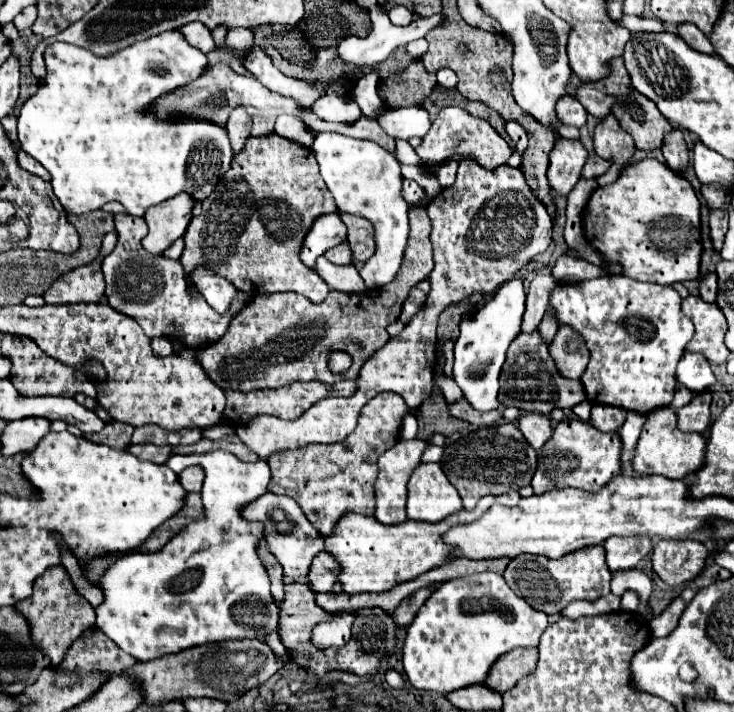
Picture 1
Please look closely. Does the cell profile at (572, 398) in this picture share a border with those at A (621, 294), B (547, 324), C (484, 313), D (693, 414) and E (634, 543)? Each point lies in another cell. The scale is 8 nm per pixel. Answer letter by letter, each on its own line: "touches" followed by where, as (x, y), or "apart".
A: touches (583, 388)
B: touches (542, 335)
C: touches (502, 367)
D: apart
E: apart

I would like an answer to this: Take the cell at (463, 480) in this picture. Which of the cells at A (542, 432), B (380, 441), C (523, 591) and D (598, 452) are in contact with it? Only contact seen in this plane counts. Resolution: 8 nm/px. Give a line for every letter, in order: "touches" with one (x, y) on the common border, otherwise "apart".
A: touches (525, 438)
B: apart
C: apart
D: touches (535, 468)

